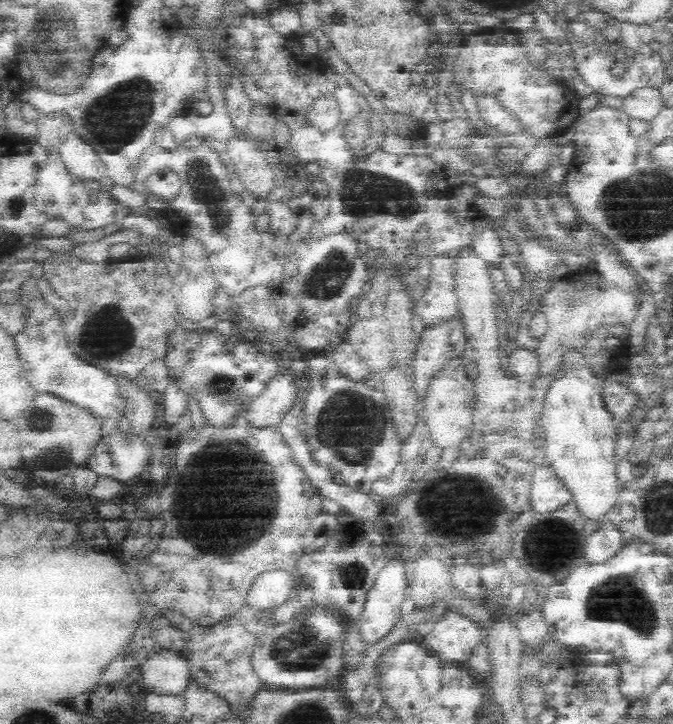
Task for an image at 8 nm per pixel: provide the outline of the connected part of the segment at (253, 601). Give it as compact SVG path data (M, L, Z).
M268 570L254 580L252 590L246 595L246 605L258 610L274 610L290 598L298 589L298 574L284 570Z

